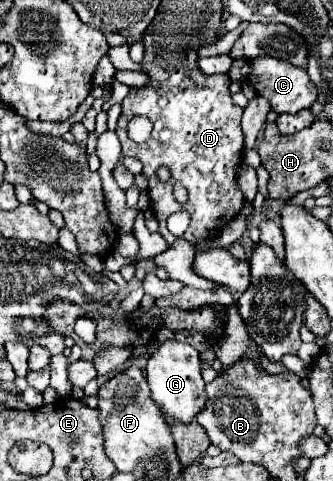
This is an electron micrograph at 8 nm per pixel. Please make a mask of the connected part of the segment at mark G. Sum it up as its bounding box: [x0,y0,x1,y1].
[147,341,207,423]

